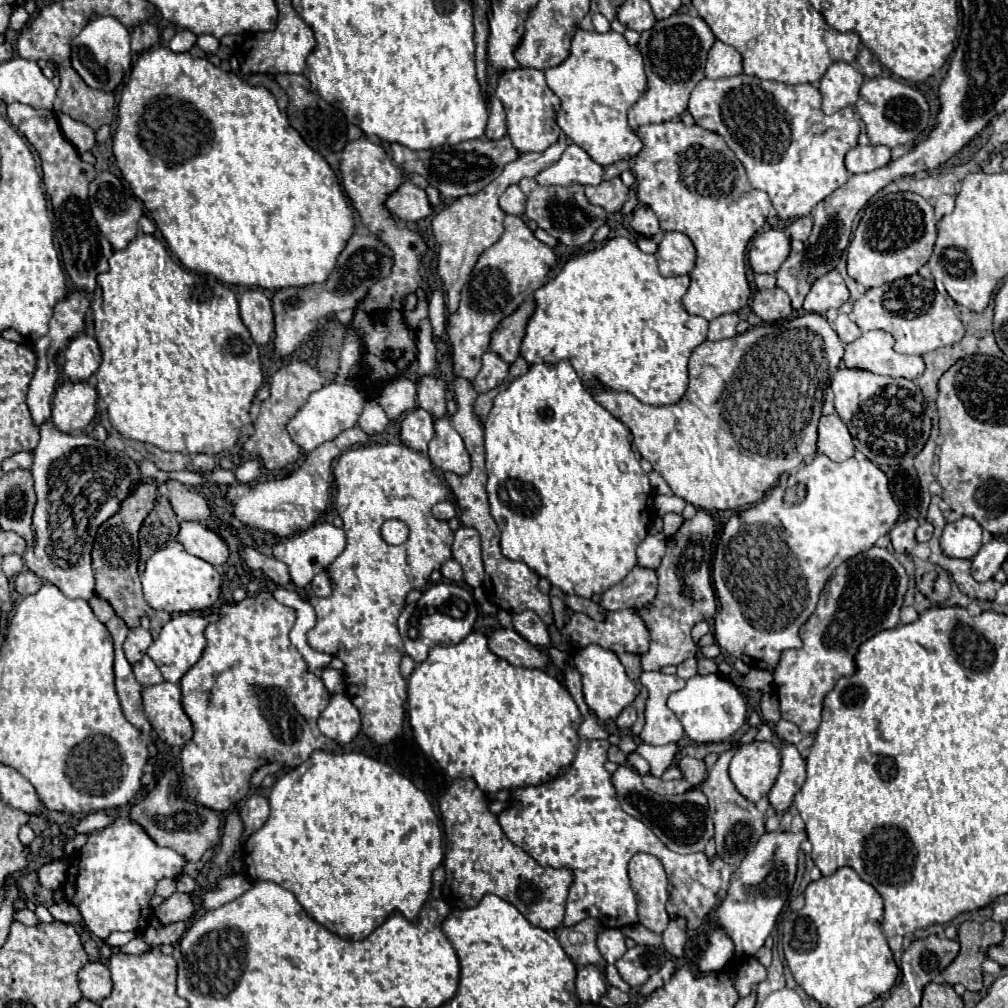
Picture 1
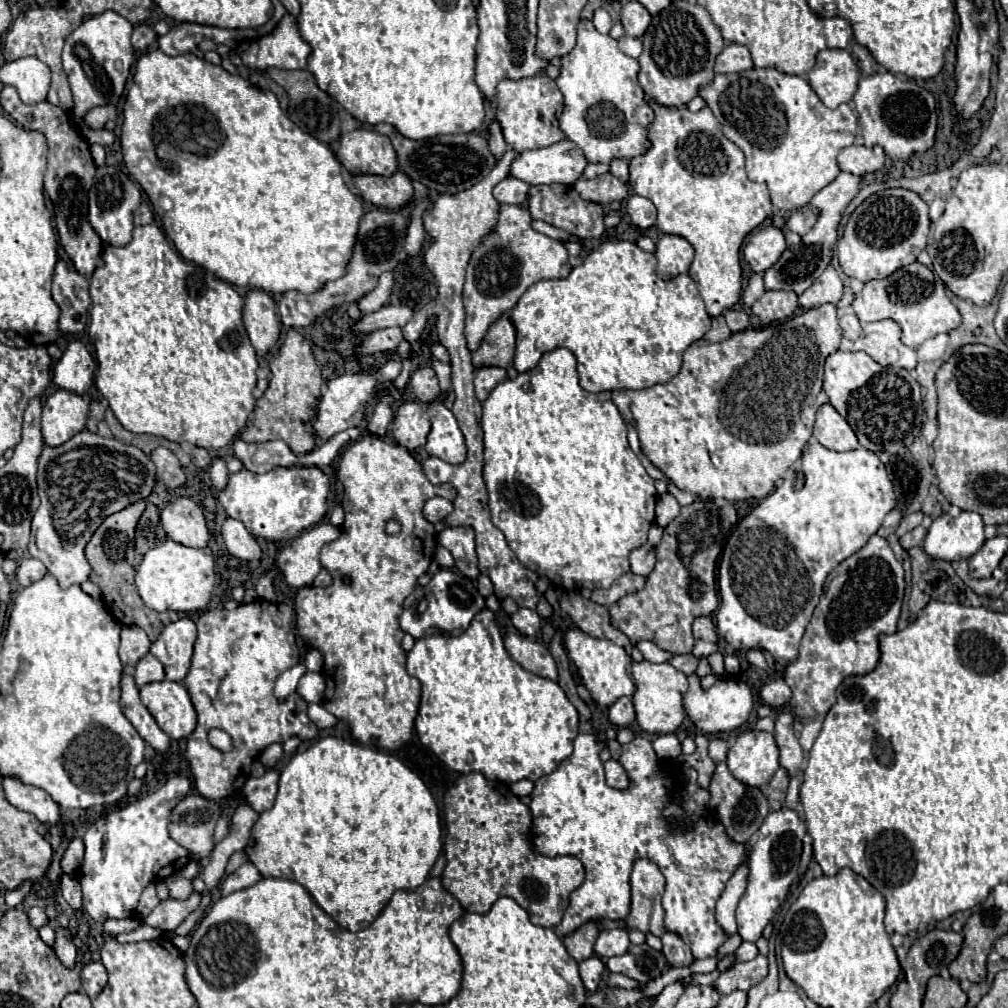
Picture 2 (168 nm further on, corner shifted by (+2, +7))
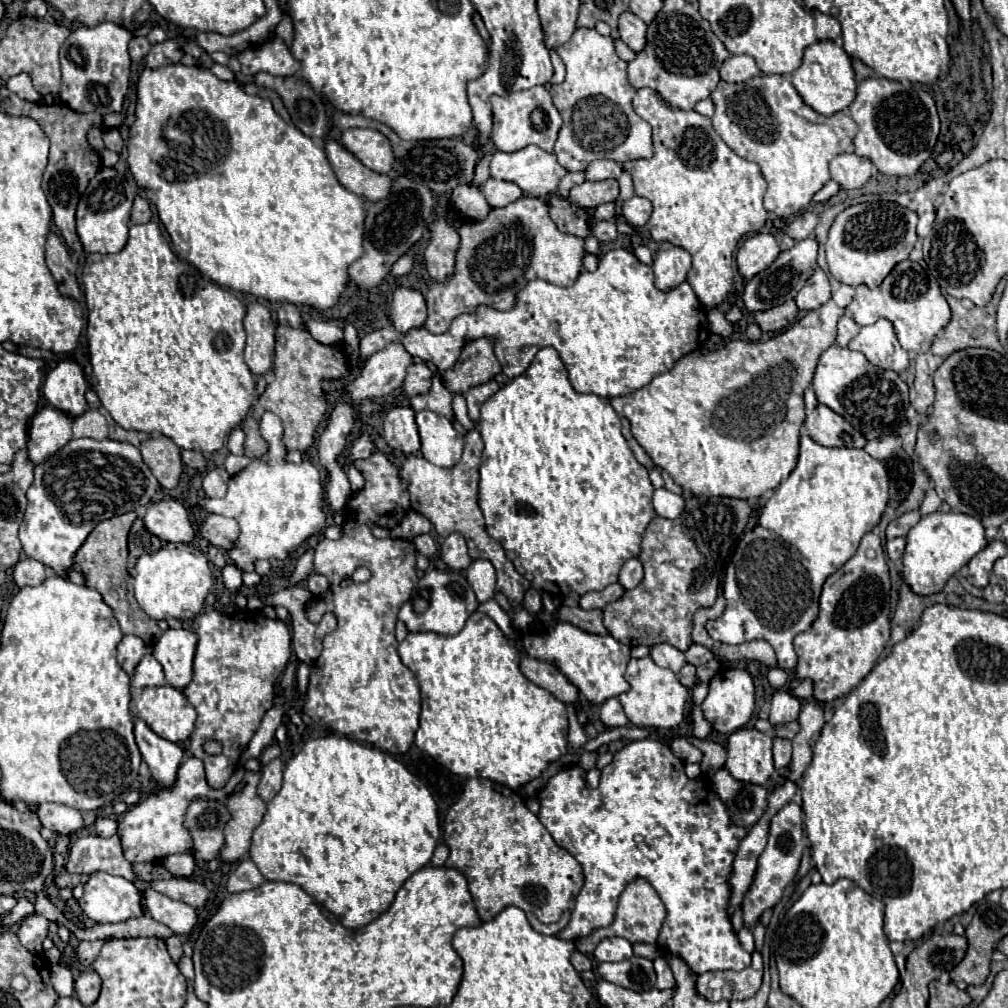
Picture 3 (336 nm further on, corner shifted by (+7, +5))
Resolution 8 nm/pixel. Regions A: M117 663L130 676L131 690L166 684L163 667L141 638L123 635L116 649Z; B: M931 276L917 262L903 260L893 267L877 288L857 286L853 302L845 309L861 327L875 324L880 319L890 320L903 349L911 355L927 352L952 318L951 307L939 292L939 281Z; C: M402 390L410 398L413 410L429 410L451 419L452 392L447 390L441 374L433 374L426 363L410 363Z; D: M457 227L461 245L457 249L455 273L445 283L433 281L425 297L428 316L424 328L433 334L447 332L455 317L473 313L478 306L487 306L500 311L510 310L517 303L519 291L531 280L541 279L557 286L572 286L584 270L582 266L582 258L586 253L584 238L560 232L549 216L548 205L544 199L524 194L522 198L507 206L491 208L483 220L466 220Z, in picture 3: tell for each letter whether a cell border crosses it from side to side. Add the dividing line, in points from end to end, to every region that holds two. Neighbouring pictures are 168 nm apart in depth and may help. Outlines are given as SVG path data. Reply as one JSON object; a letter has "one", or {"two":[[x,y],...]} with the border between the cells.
{"A":{"two":[[150,651],[140,658],[133,670],[132,677]]},"B":"one","C":{"two":[[435,374],[431,379],[430,388],[426,392],[414,395],[410,399]]},"D":"one"}

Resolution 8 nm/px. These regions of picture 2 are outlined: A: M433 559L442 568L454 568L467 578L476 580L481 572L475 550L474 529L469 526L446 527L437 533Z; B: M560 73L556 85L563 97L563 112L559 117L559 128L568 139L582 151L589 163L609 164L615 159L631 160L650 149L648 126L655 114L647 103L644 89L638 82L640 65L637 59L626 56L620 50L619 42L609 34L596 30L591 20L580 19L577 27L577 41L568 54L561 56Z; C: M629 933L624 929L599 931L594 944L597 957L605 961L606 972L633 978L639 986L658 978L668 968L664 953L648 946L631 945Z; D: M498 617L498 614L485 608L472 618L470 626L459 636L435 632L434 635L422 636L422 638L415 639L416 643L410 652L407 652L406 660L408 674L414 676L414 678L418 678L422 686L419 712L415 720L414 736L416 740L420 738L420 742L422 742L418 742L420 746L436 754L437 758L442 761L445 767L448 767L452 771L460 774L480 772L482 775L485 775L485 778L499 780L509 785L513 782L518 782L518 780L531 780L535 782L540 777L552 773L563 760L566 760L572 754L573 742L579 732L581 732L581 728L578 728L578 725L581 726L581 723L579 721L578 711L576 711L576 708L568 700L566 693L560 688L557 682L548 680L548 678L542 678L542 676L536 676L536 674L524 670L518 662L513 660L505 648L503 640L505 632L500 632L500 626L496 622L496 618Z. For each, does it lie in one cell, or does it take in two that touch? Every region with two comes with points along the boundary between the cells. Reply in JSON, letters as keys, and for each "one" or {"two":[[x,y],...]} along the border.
{"A":{"two":[[437,543],[440,543],[449,551],[454,567]]},"B":"one","C":{"two":[[630,944],[624,953],[613,955],[605,961]]},"D":"one"}

